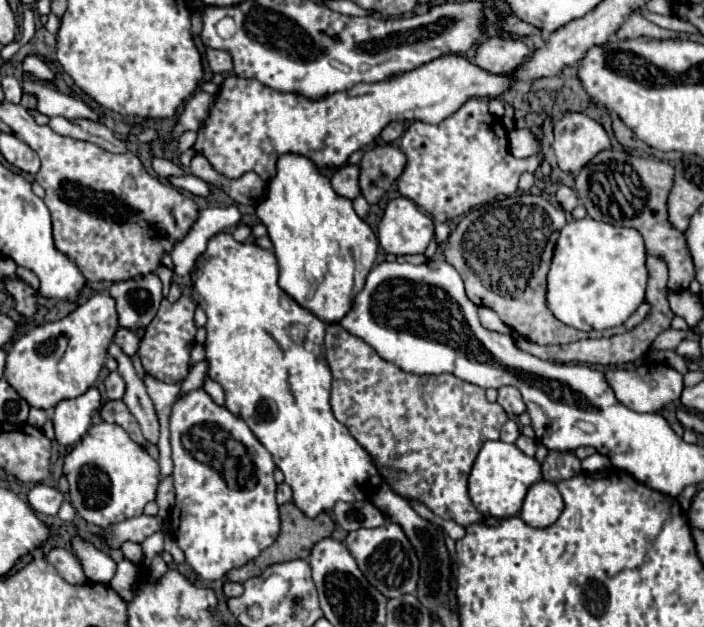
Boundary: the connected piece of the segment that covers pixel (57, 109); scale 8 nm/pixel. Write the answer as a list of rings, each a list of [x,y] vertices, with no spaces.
[[[26,73],[24,81],[22,81],[22,87],[26,93],[32,93],[36,97],[36,109],[48,117],[68,117],[68,119],[74,119],[74,117],[84,117],[84,119],[90,119],[90,121],[100,121],[100,117],[82,101],[74,99],[74,97],[68,97],[56,89],[50,89],[46,83],[42,83],[36,75],[32,73]]]

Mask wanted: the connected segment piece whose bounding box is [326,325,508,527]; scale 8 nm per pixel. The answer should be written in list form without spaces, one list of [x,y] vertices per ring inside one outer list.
[[[328,325],[326,327],[326,359],[330,363],[330,369],[332,369],[332,397],[330,397],[330,405],[332,405],[332,411],[334,411],[334,417],[344,423],[348,427],[348,431],[352,433],[352,437],[372,455],[380,475],[388,481],[388,485],[392,487],[394,493],[402,495],[402,497],[410,497],[410,499],[418,499],[422,501],[434,515],[438,515],[440,519],[452,519],[456,521],[458,525],[462,527],[468,527],[472,523],[482,523],[488,515],[482,515],[474,505],[472,505],[472,499],[468,497],[468,473],[472,471],[472,465],[476,461],[476,455],[480,451],[480,447],[486,443],[486,441],[494,441],[494,439],[500,439],[500,427],[508,421],[508,415],[506,411],[498,405],[498,403],[490,403],[486,399],[486,391],[478,385],[472,385],[468,381],[460,381],[458,377],[454,375],[448,375],[448,373],[442,373],[442,375],[414,375],[414,373],[406,373],[402,371],[400,367],[396,367],[394,363],[388,363],[384,359],[380,359],[376,355],[376,351],[366,343],[362,341],[360,337],[348,333],[344,327],[340,325]]]

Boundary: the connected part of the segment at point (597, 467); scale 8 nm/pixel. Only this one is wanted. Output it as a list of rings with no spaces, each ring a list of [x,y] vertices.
[[[594,453],[594,455],[590,455],[582,461],[582,469],[588,471],[588,473],[596,473],[596,471],[602,471],[602,469],[608,469],[608,467],[610,467],[610,459],[600,455],[600,453]]]

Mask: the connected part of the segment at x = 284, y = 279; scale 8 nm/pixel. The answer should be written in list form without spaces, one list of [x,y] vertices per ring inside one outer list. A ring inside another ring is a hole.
[[[290,153],[278,159],[278,173],[274,179],[270,179],[264,201],[258,203],[258,217],[268,229],[268,237],[280,265],[278,285],[320,321],[340,323],[348,315],[348,309],[352,309],[354,295],[364,289],[364,277],[368,277],[372,265],[376,263],[378,251],[374,231],[354,213],[352,201],[336,195],[330,187],[330,179],[324,177],[312,165],[312,161]]]

